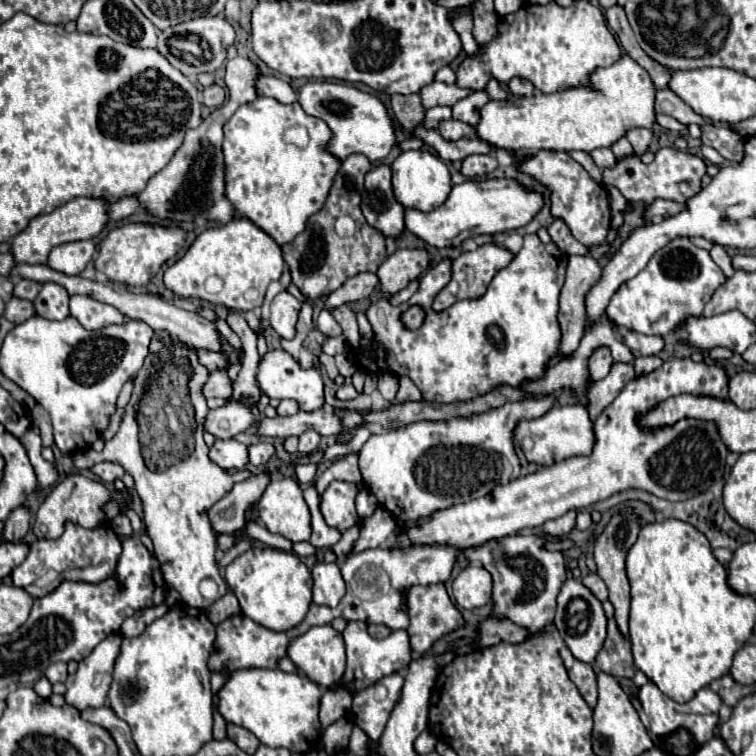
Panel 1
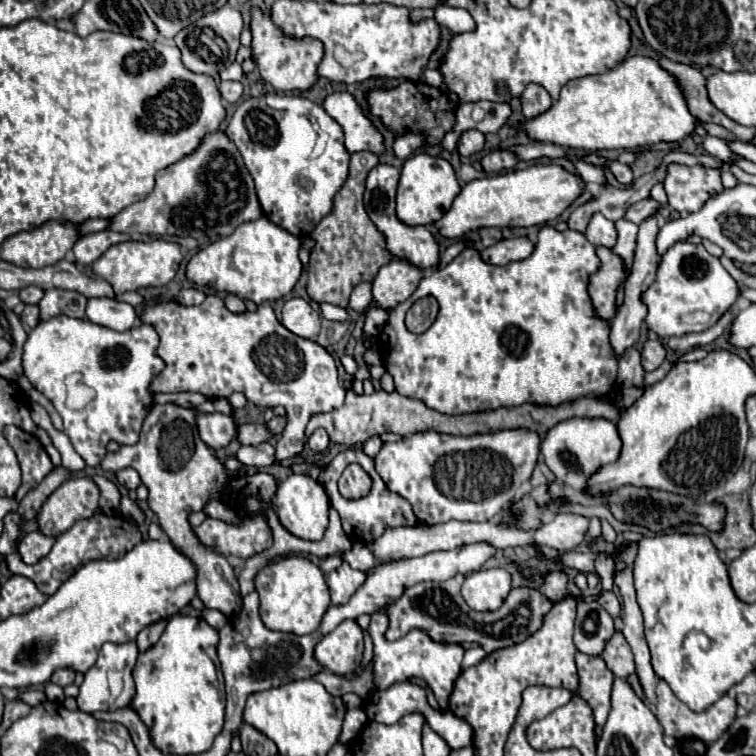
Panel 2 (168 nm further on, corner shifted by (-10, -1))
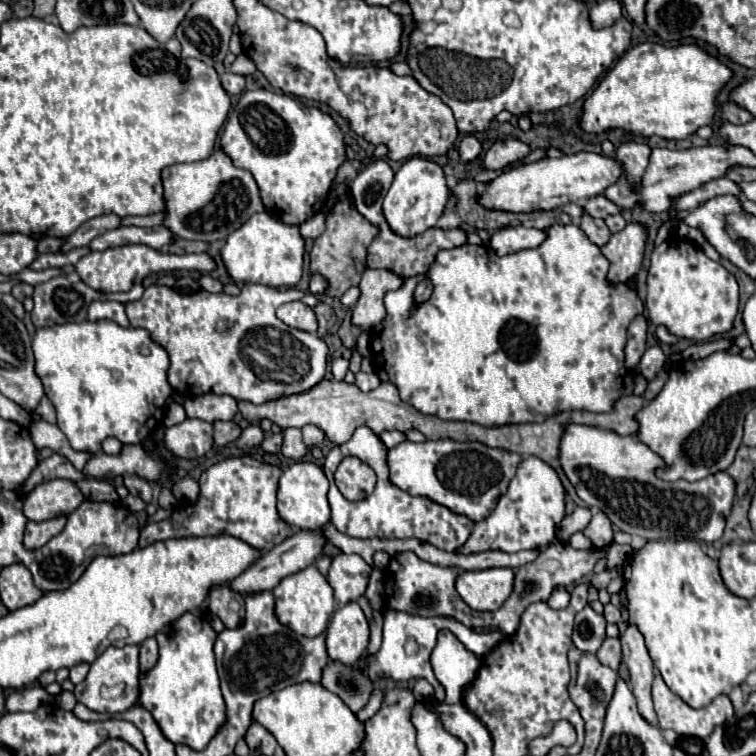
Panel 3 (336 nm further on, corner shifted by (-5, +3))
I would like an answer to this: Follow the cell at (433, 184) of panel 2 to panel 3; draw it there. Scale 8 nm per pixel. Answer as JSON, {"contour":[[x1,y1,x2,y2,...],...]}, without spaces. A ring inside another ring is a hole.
{"contour":[[413,156,403,162,399,172,395,174,395,180,385,196,383,202,383,214,391,226,393,232,399,236,413,238,427,228,433,228,435,222,441,218,445,206,449,202,449,186,443,174,443,168,423,156]]}

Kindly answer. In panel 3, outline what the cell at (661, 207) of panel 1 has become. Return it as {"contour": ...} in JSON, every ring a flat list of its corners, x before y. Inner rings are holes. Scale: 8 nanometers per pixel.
{"contour":[[599,194,599,196,585,200,583,210,595,218,607,218,611,214,623,214,621,206,617,206,615,202,609,202,609,198,605,194]]}

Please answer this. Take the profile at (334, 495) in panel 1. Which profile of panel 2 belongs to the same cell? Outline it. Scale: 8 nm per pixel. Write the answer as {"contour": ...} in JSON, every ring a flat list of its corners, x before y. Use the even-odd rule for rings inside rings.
{"contour":[[348,448,348,450,344,450,344,452,340,452,340,454,328,464,328,468,320,474,318,480,326,486,326,492,328,492,328,496,330,496,330,504,338,510,338,514,340,514,340,518,342,518,344,532,348,534,350,540,360,540,360,542,368,542,368,544,370,544,370,542,374,542,376,538,380,538,386,528,416,526,416,524,420,524,418,518,416,518,414,512,412,512,412,504,410,504,408,500,404,500,402,496,398,496,396,492,390,492,390,490,388,490,388,486,384,484,384,480,380,478,380,474,378,474,376,468,374,468,374,458,368,456,368,454,364,454,364,450,360,450,360,448],[348,460,354,460,356,464,360,464,360,466,372,476,372,480,374,480,372,492,370,492,366,498,360,498,360,500,354,500,354,502,342,498,340,492,338,492,338,488,336,488,336,482,338,482,342,470,348,466]]}

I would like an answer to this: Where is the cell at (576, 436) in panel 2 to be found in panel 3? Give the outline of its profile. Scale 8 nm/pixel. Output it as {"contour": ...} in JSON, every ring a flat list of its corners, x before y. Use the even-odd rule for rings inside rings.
{"contour":[[569,424,561,436,559,442,559,464,569,478,569,482,575,486,577,496,589,504,599,508,607,514,607,518,623,532,631,536,641,536,645,540,705,540,715,542,721,538,725,520,733,506,735,496,735,482,727,472,717,472,713,476,707,476,697,482,665,482,653,476,653,470,663,464,663,460,649,450,645,444,641,444,635,436,621,436,613,430,603,430,597,426,585,426,585,424]]}

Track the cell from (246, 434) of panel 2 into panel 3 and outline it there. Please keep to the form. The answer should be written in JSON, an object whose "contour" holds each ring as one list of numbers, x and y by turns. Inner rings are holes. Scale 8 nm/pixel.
{"contour":[[233,420,229,422,215,422,215,444,225,446,229,442,235,442,241,436,241,426,237,426]]}

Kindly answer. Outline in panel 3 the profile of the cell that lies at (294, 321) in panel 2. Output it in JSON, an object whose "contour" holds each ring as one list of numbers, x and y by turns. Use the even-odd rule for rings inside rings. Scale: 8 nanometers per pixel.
{"contour":[[287,302,277,308,277,318,283,320,291,328,299,328,305,332,315,334,317,332,317,318,315,312,305,306,303,302]]}

